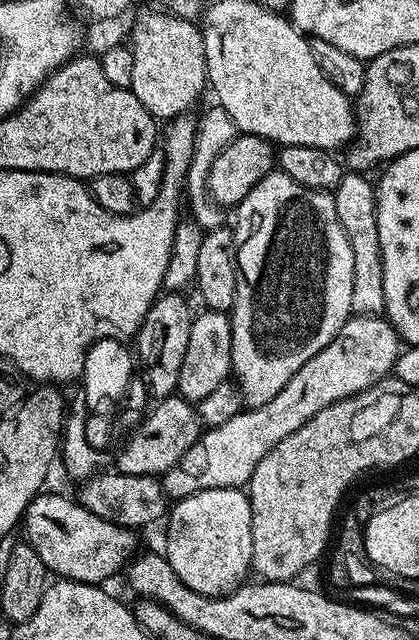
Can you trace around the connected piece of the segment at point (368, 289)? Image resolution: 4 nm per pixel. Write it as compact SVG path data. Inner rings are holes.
M361 173L342 174L337 190L332 192L335 213L339 213L339 225L351 243L354 257L353 284L351 285L350 312L357 317L377 317L385 310L381 273L381 254L378 249L377 205L375 187Z

